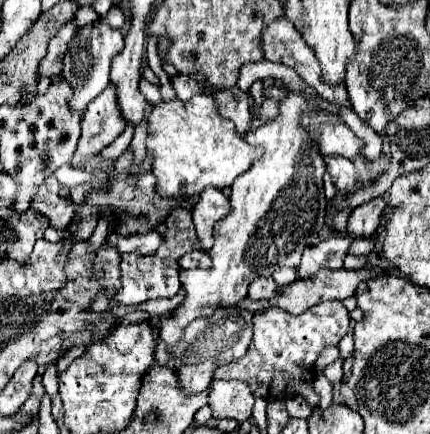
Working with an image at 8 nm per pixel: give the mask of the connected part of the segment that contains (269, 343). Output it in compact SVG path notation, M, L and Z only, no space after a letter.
M341 301L317 303L301 315L289 315L287 311L281 311L281 307L267 307L265 311L257 313L253 317L253 341L249 345L249 351L241 359L237 359L225 367L217 367L215 379L241 379L241 381L249 383L255 397L263 397L267 401L277 399L277 397L287 399L293 395L303 395L315 407L319 401L319 397L313 393L315 359L323 347L337 345L341 341L341 337L347 333L347 329L349 329L349 311L345 309L345 305Z

